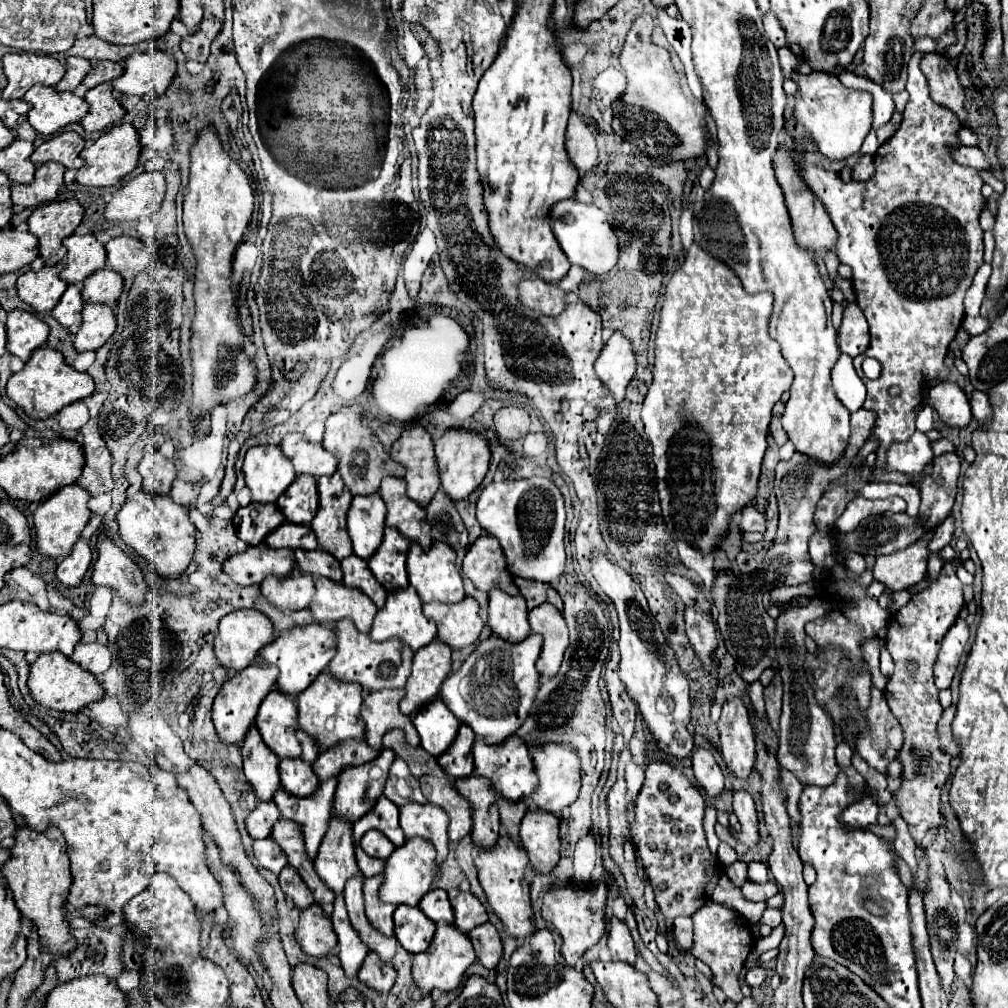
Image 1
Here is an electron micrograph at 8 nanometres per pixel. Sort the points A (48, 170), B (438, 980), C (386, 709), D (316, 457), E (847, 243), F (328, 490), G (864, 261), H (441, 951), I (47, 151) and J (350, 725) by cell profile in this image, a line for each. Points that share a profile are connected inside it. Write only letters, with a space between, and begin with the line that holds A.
A
B H
C
D
E G
F
I
J

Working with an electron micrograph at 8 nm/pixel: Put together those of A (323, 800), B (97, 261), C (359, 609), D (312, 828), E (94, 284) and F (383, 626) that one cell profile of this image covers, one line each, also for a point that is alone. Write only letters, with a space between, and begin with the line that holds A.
A D
B
C
E
F

